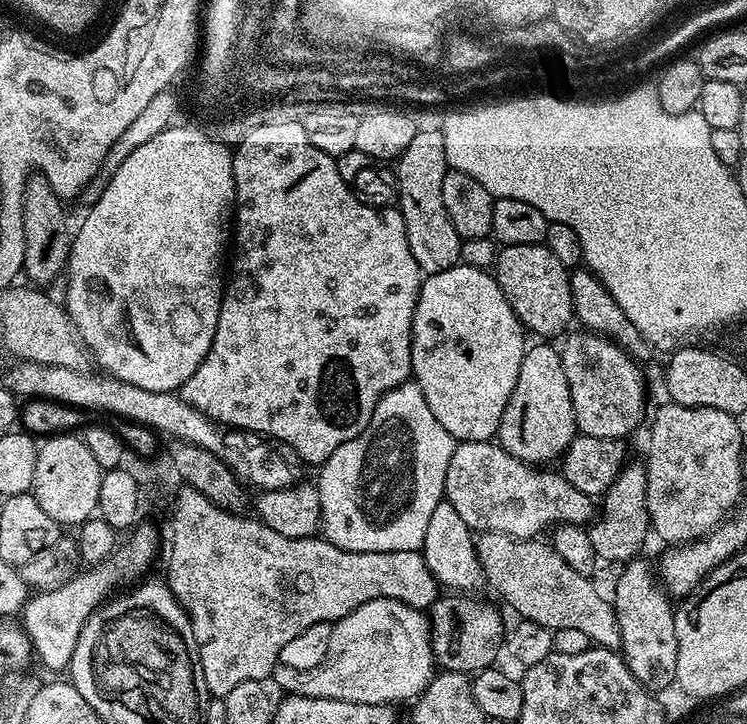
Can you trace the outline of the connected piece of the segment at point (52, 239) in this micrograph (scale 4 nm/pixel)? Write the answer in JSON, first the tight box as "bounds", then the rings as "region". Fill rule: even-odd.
{"bounds":[23,174,71,286],"region":[[[36,174],[33,175],[28,183],[25,184],[24,189],[24,202],[23,202],[23,236],[26,242],[26,254],[24,255],[24,271],[25,277],[29,277],[29,280],[33,285],[46,286],[54,281],[60,274],[67,269],[69,250],[71,248],[71,231],[66,224],[66,216],[64,214],[63,201],[59,196],[53,194],[52,187],[49,186],[48,180],[43,176]]]}

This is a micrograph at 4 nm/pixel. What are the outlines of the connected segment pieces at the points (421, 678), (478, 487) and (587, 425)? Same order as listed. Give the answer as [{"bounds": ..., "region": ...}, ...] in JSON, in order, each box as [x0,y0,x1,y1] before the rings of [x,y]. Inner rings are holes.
[{"bounds":[272,599,435,705],"region":[[[374,599],[333,623],[326,654],[318,666],[298,672],[278,664],[272,680],[287,695],[393,705],[420,696],[435,673],[429,617],[396,599]]]},{"bounds":[444,440,594,540],"region":[[[466,440],[457,443],[450,466],[446,466],[444,500],[477,533],[497,532],[531,540],[553,526],[587,525],[594,516],[593,497],[570,486],[562,474],[544,471],[548,470],[529,466],[492,440]]]},{"bounds":[560,331,644,440],"region":[[[573,331],[560,348],[566,382],[570,386],[570,398],[574,402],[577,429],[585,436],[624,440],[639,426],[644,416],[644,376],[640,373],[641,365],[615,340],[599,332],[579,331]]]}]

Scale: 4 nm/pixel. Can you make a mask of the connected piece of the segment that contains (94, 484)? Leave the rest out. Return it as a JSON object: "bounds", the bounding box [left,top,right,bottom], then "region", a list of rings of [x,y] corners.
{"bounds":[30,434,102,526],"region":[[[76,434],[49,436],[37,447],[38,462],[34,462],[34,482],[30,495],[61,526],[79,526],[92,519],[98,506],[98,486],[102,469],[94,462],[94,454],[86,450],[83,439]]]}

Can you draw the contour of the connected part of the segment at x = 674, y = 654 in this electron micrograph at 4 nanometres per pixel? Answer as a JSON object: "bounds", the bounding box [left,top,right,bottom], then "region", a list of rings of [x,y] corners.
{"bounds":[614,558,678,690],"region":[[[637,558],[619,569],[614,607],[620,627],[620,647],[634,678],[649,690],[673,687],[678,666],[678,634],[674,634],[673,601],[664,591],[655,567]]]}

